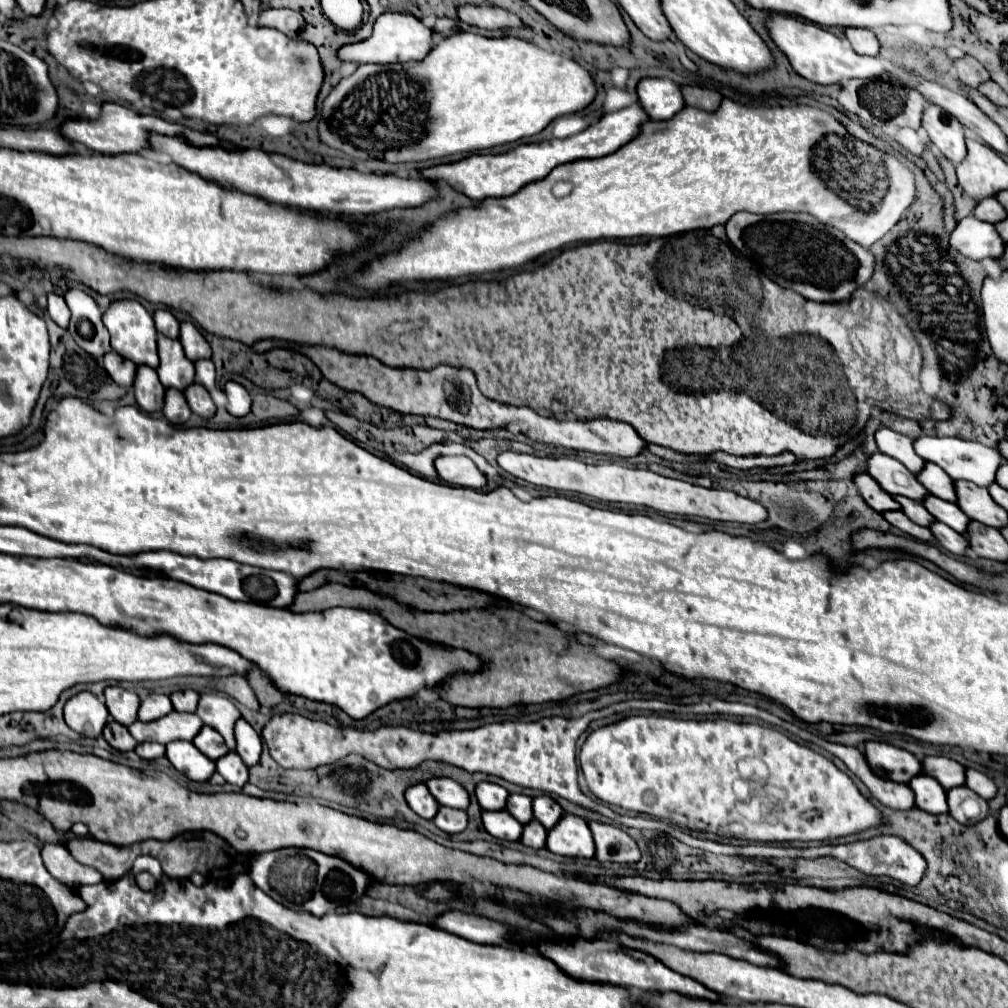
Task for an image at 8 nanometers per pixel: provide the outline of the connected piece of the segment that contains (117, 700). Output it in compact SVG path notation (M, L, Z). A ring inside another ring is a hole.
M109 686L105 688L105 706L115 722L129 726L133 720L137 720L139 696L121 686Z

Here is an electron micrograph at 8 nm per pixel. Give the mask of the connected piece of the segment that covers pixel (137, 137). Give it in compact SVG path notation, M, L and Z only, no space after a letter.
M105 102L101 104L101 112L97 120L85 120L85 118L69 118L65 120L59 128L57 128L69 142L73 144L81 144L93 152L99 154L121 154L121 152L139 152L141 148L147 148L147 136L149 132L159 132L159 134L183 134L191 144L195 142L195 146L215 146L215 144L223 144L223 146L233 146L227 142L221 142L209 134L199 134L199 132L191 132L189 128L183 128L179 124L171 124L165 122L157 116L143 116L133 112L127 106L121 104L113 104L113 102Z

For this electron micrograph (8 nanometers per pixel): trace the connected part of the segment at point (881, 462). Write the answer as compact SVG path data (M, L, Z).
M881 452L871 454L867 458L867 474L879 482L879 486L889 494L901 494L913 500L923 500L929 492L917 482L915 474L911 474L901 462L889 458Z

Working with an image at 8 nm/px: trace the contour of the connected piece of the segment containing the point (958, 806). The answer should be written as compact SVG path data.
M959 786L959 788L951 788L947 792L947 804L949 804L949 814L961 822L961 824L977 824L979 820L983 820L989 812L987 808L987 800L983 800L981 796L977 796L973 790Z

